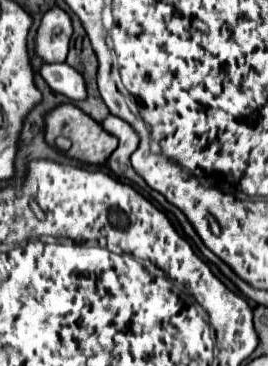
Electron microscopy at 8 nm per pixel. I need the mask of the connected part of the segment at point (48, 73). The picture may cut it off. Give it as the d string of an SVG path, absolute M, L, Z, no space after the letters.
M45 64L41 68L41 76L55 92L67 96L69 100L87 98L87 88L85 88L83 76L69 64Z

